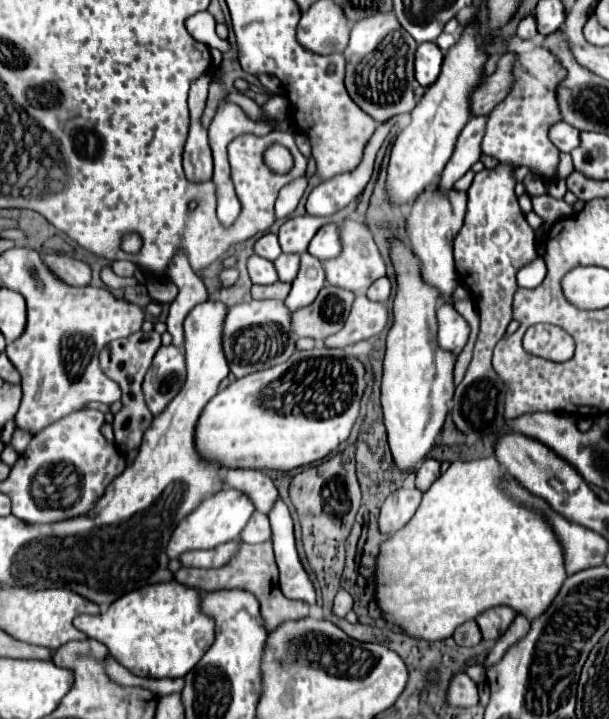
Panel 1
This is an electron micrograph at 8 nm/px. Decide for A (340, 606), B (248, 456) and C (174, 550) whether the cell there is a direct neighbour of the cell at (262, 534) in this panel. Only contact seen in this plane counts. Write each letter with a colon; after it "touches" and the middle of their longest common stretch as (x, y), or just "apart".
A: apart
B: apart
C: touches (246, 523)

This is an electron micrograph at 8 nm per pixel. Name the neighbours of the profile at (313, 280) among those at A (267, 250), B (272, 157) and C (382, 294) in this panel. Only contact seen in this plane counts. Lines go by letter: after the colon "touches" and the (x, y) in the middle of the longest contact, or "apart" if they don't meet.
A: apart
B: apart
C: apart

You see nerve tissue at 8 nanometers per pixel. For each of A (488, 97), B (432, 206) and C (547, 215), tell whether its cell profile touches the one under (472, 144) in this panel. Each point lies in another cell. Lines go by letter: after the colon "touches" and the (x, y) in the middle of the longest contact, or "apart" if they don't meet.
A: touches (479, 115)
B: touches (444, 189)
C: apart

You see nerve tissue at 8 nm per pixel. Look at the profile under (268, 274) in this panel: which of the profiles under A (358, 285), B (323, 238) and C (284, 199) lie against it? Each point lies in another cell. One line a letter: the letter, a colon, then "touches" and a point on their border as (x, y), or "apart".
A: apart
B: apart
C: apart

